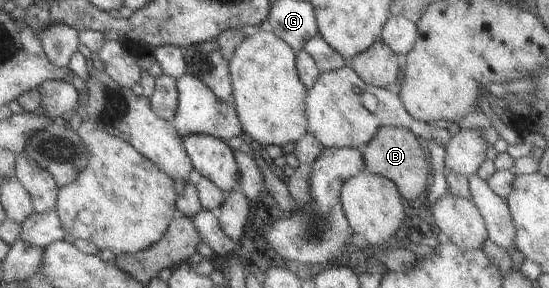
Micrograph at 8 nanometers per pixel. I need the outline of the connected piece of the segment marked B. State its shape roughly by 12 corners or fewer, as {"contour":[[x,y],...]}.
{"contour":[[382,125],[361,147],[365,169],[416,202],[428,163],[406,127]]}

